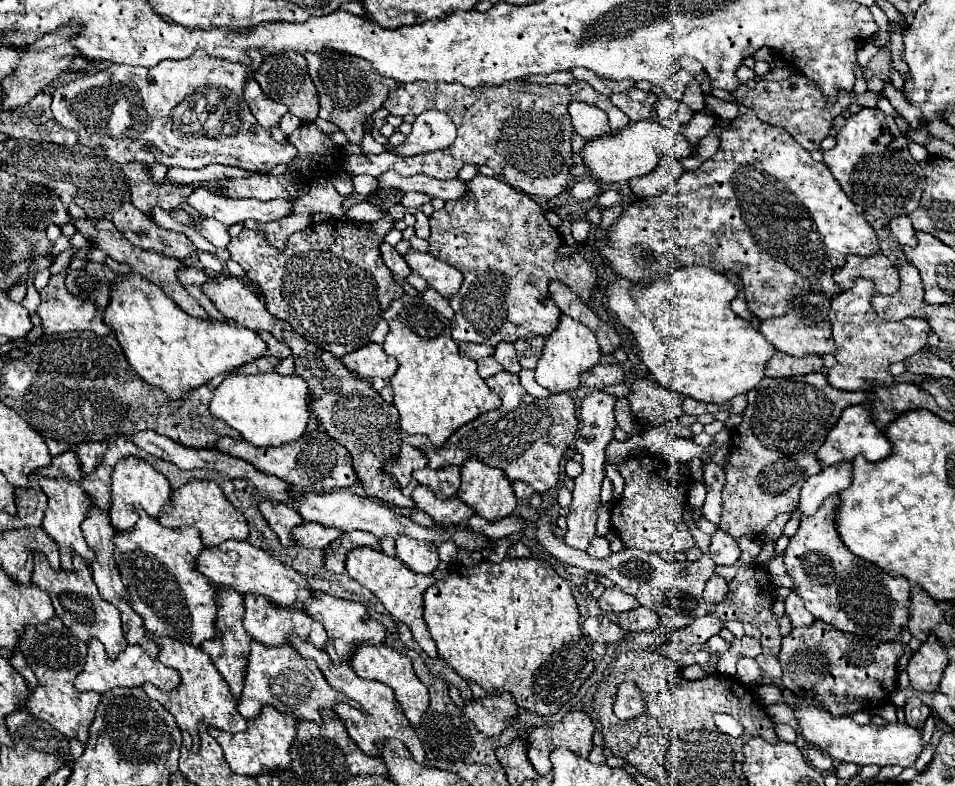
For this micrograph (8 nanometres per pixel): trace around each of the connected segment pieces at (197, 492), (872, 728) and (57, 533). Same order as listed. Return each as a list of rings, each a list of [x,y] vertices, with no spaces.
[[[192,480],[182,488],[174,490],[172,504],[164,508],[162,516],[158,516],[158,522],[168,528],[184,528],[184,526],[198,528],[202,544],[206,548],[214,548],[226,540],[238,540],[238,542],[248,540],[248,524],[244,516],[232,508],[232,504],[226,500],[224,492],[218,488],[216,482]]]
[[[806,698],[796,702],[794,716],[808,746],[822,750],[824,754],[828,754],[832,760],[838,760],[838,762],[852,762],[858,766],[898,764],[902,768],[908,768],[918,760],[924,748],[924,744],[920,742],[920,730],[908,724],[896,722],[886,726],[878,726],[878,724],[860,726],[850,716],[832,716],[822,704],[814,704],[814,700],[806,700]]]
[[[38,476],[38,484],[44,490],[44,494],[48,496],[48,510],[46,510],[46,518],[42,522],[42,528],[58,544],[62,568],[72,570],[72,554],[78,554],[86,562],[92,562],[94,560],[92,548],[86,544],[82,530],[80,530],[80,524],[86,518],[86,510],[90,506],[90,496],[78,484],[70,484],[70,480],[66,480],[66,478]]]

